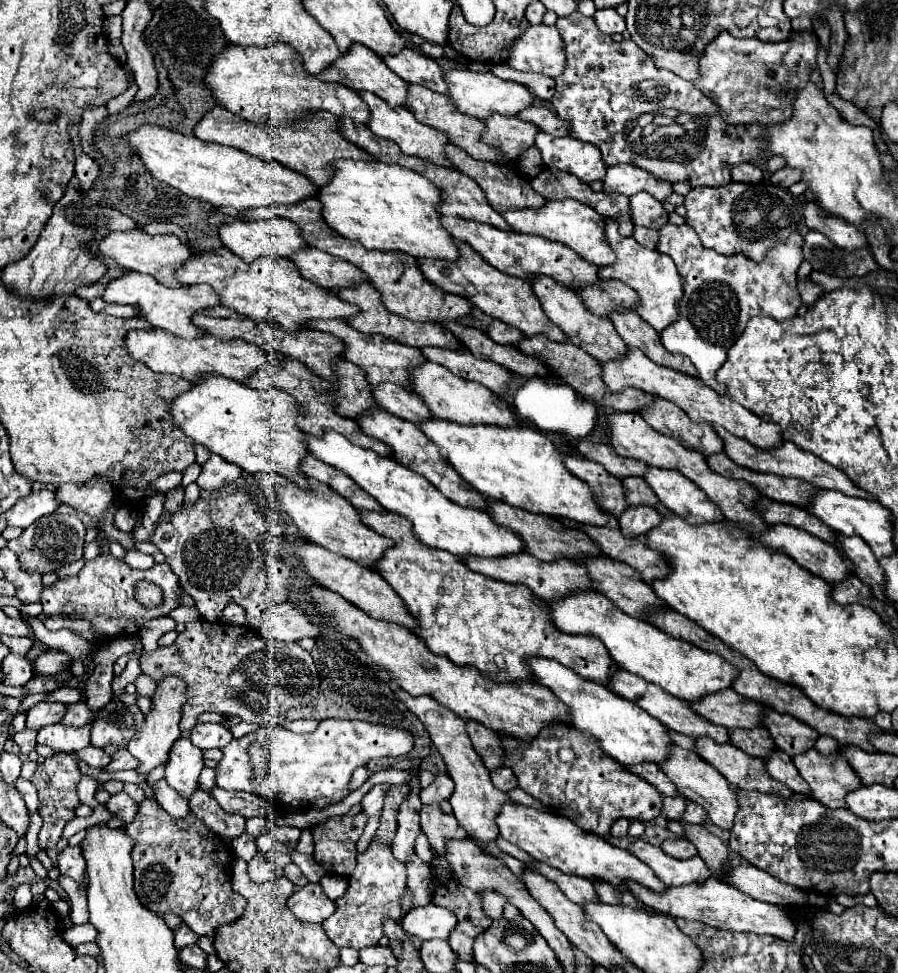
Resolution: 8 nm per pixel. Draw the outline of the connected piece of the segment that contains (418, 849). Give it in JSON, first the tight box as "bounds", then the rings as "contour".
{"bounds":[415,832,433,862],"contour":[[[421,832],[419,836],[417,836],[417,840],[415,840],[415,854],[421,858],[421,860],[425,860],[425,862],[431,862],[433,860],[433,852],[431,852],[431,848],[429,848],[429,842],[427,842],[427,836]]]}

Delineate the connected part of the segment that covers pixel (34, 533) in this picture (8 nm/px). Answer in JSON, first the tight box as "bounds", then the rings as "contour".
{"bounds":[7,506,85,574],"contour":[[[61,506],[57,514],[47,514],[45,518],[39,518],[37,522],[33,522],[33,526],[25,528],[25,532],[19,538],[11,540],[7,548],[11,548],[21,558],[21,566],[25,566],[27,570],[37,570],[45,574],[45,572],[57,570],[63,564],[79,560],[83,556],[83,542],[85,542],[83,522],[77,518],[73,508]]]}

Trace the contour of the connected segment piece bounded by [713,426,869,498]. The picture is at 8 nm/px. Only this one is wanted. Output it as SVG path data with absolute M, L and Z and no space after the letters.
M713 426L717 430L717 434L721 436L721 440L725 442L725 454L739 466L755 470L755 472L767 472L767 474L777 474L777 476L785 476L785 478L801 478L805 482L813 482L813 486L823 488L823 490L837 490L849 496L857 496L857 498L869 498L869 494L865 490L861 490L859 486L853 486L853 482L849 480L849 476L845 476L843 470L827 464L825 460L797 448L793 442L785 442L781 448L777 450L757 450L755 446L749 446L749 442L745 442L743 438L737 438L733 434L729 434L727 430L721 430L719 426Z

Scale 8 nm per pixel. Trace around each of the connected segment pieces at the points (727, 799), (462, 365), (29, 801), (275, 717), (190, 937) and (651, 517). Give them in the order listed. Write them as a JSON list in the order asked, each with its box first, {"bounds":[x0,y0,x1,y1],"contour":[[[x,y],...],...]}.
[{"bounds":[661,746,739,830],"contour":[[[671,746],[669,758],[661,764],[661,768],[665,768],[667,776],[675,782],[675,786],[679,788],[679,792],[691,800],[697,802],[699,806],[703,806],[711,818],[711,822],[723,830],[731,830],[733,826],[733,818],[739,810],[739,802],[737,802],[737,792],[731,790],[729,782],[711,766],[707,764],[699,754],[691,752],[691,750],[683,750],[679,746]]]},{"bounds":[423,348,511,396],"contour":[[[423,348],[427,360],[437,362],[451,370],[453,374],[481,382],[491,392],[503,396],[511,384],[511,372],[491,360],[479,360],[469,350],[443,350],[443,348]]]},{"bounds":[15,778,39,812],"contour":[[[17,778],[17,782],[15,782],[15,788],[19,790],[21,798],[25,800],[25,806],[27,806],[27,810],[29,810],[29,812],[37,812],[39,800],[37,800],[37,790],[35,790],[35,786],[33,786],[29,780]]]},{"bounds":[141,620,319,730],"contour":[[[197,620],[177,636],[171,646],[157,648],[141,658],[143,674],[153,680],[163,676],[181,676],[187,682],[187,704],[181,718],[181,730],[191,730],[203,712],[239,716],[243,722],[261,726],[285,724],[285,712],[317,698],[319,676],[313,658],[295,642],[265,640],[253,628],[231,626],[223,622]]]},{"bounds":[173,924,197,948],"contour":[[[185,924],[175,928],[173,934],[175,934],[175,946],[177,948],[185,948],[185,946],[197,942],[197,934],[193,934],[193,930],[189,930],[189,926],[185,926]]]},{"bounds":[619,506,661,538],"contour":[[[631,506],[619,516],[619,528],[629,538],[645,536],[647,530],[657,528],[657,524],[661,524],[661,514],[649,506]]]}]

